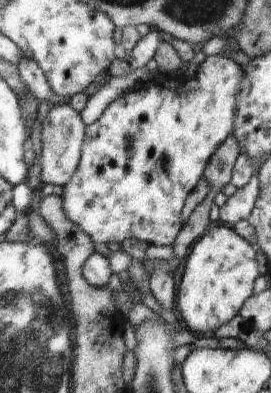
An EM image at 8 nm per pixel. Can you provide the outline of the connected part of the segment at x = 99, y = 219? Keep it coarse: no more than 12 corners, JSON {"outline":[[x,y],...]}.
{"outline":[[211,37],[85,129],[60,195],[92,242],[172,245],[232,134],[243,69]]}

